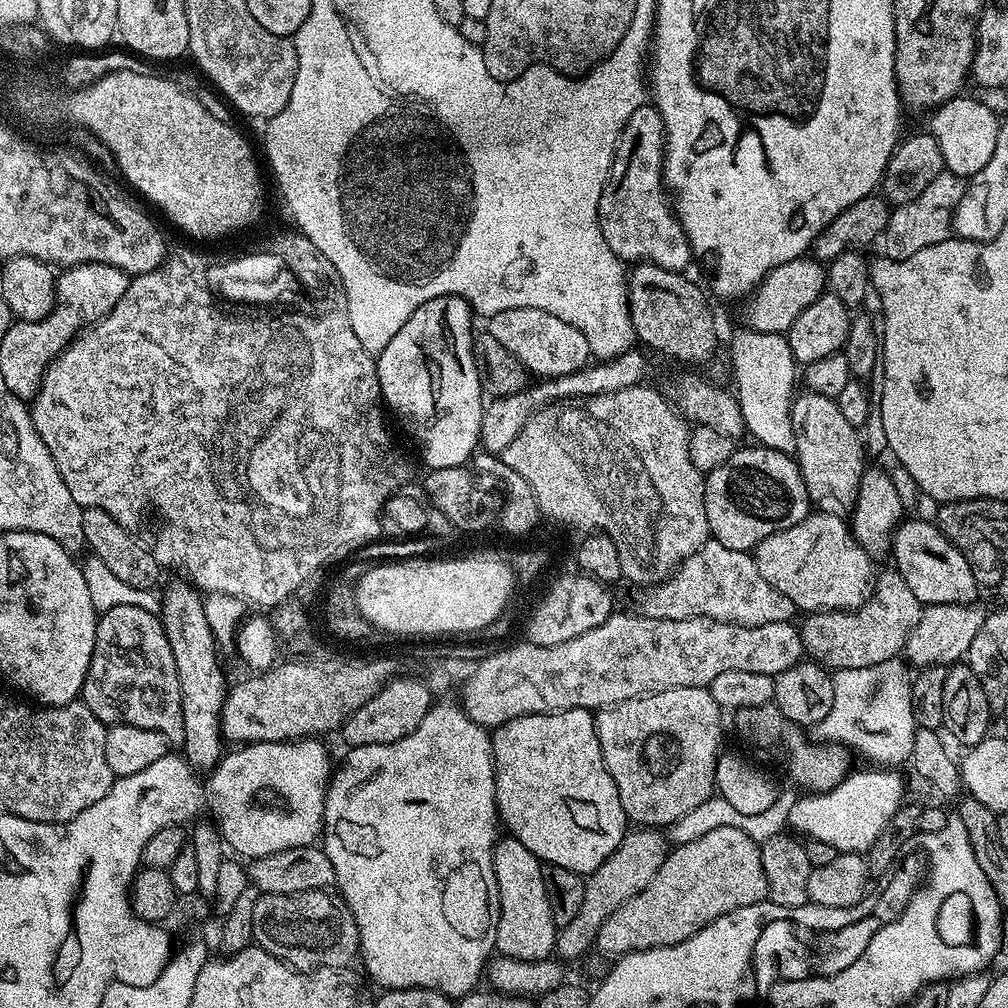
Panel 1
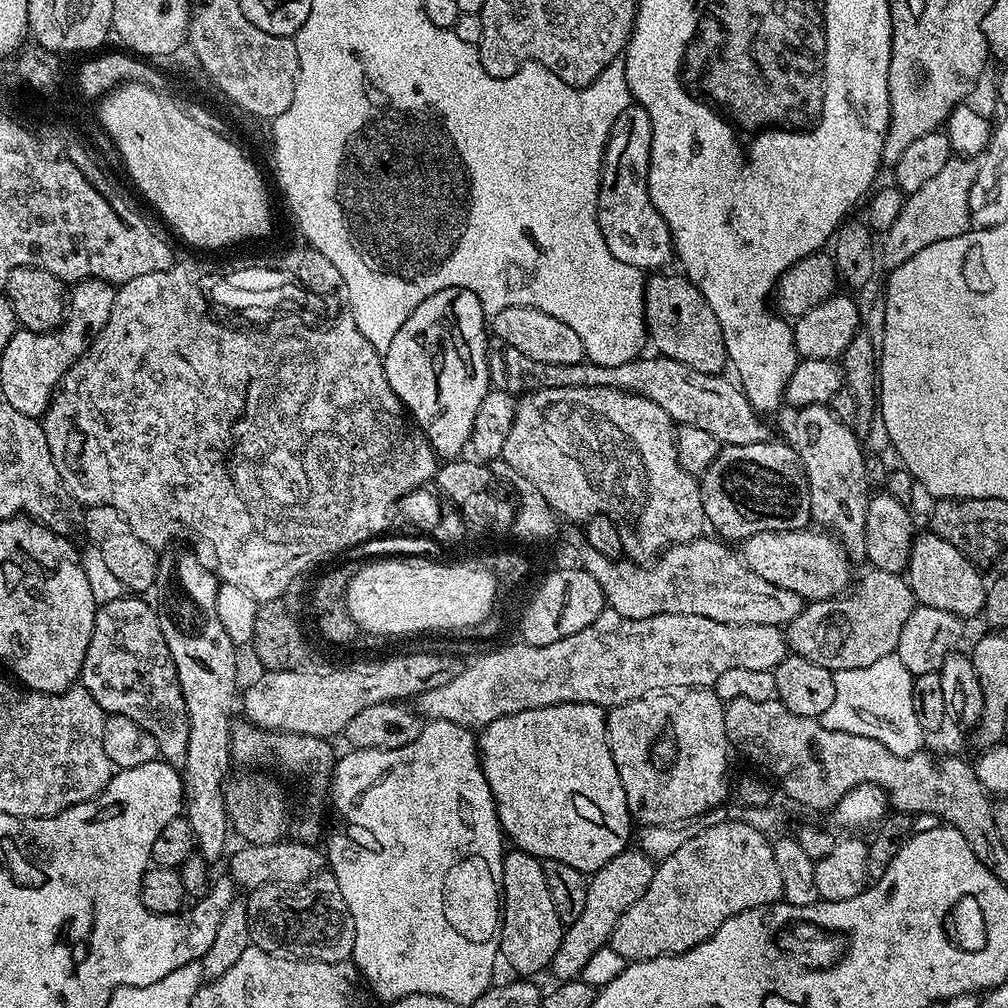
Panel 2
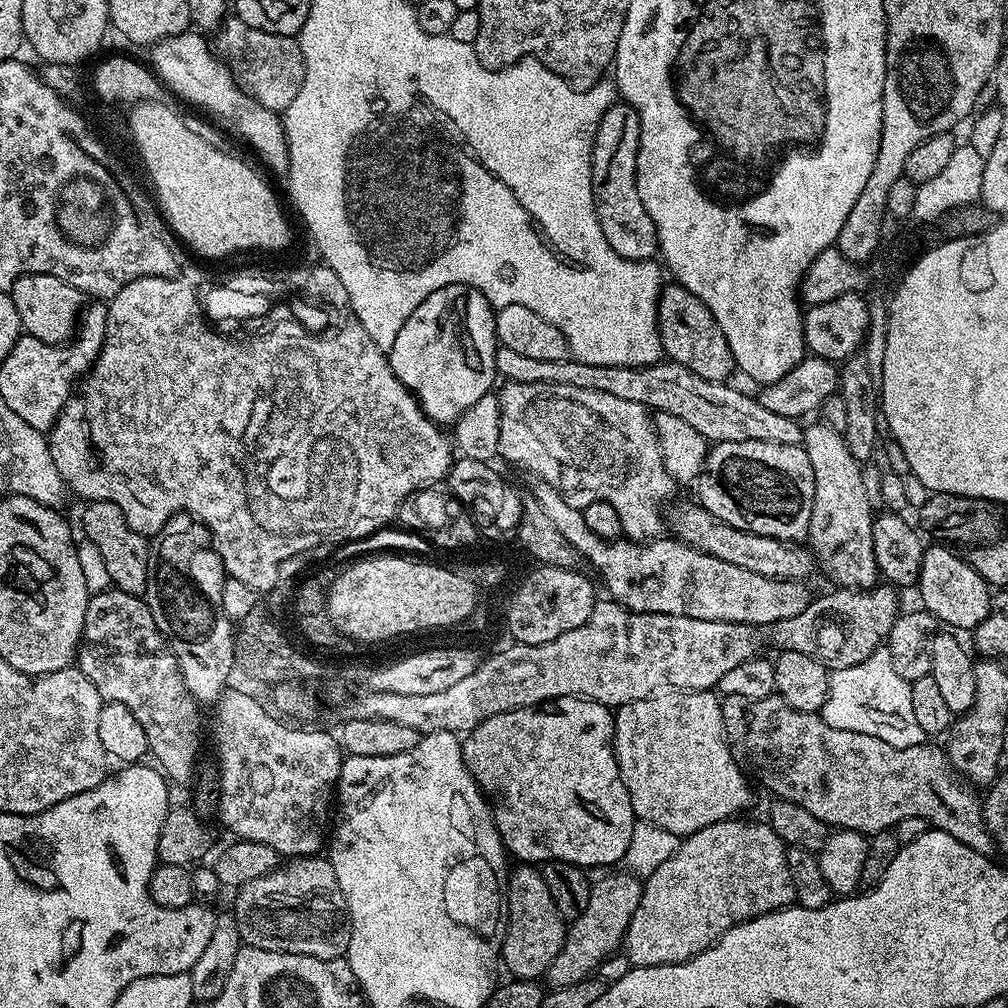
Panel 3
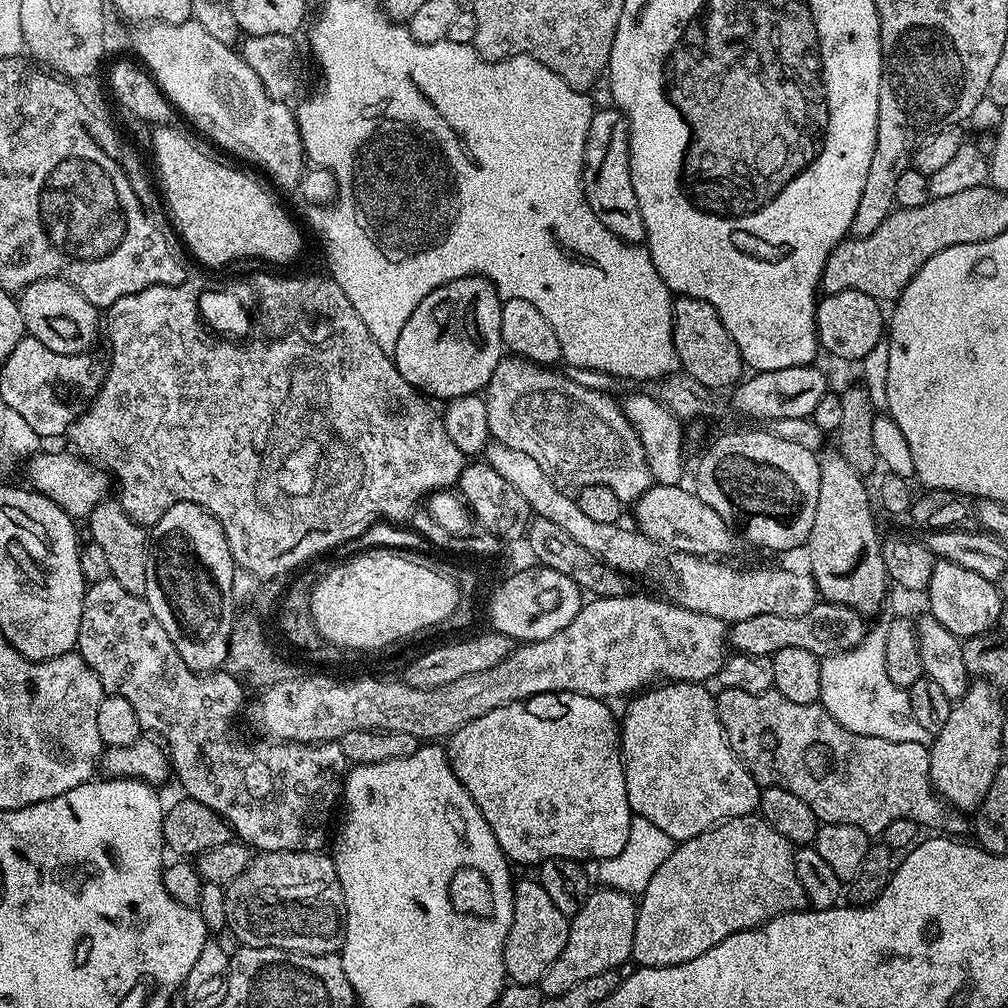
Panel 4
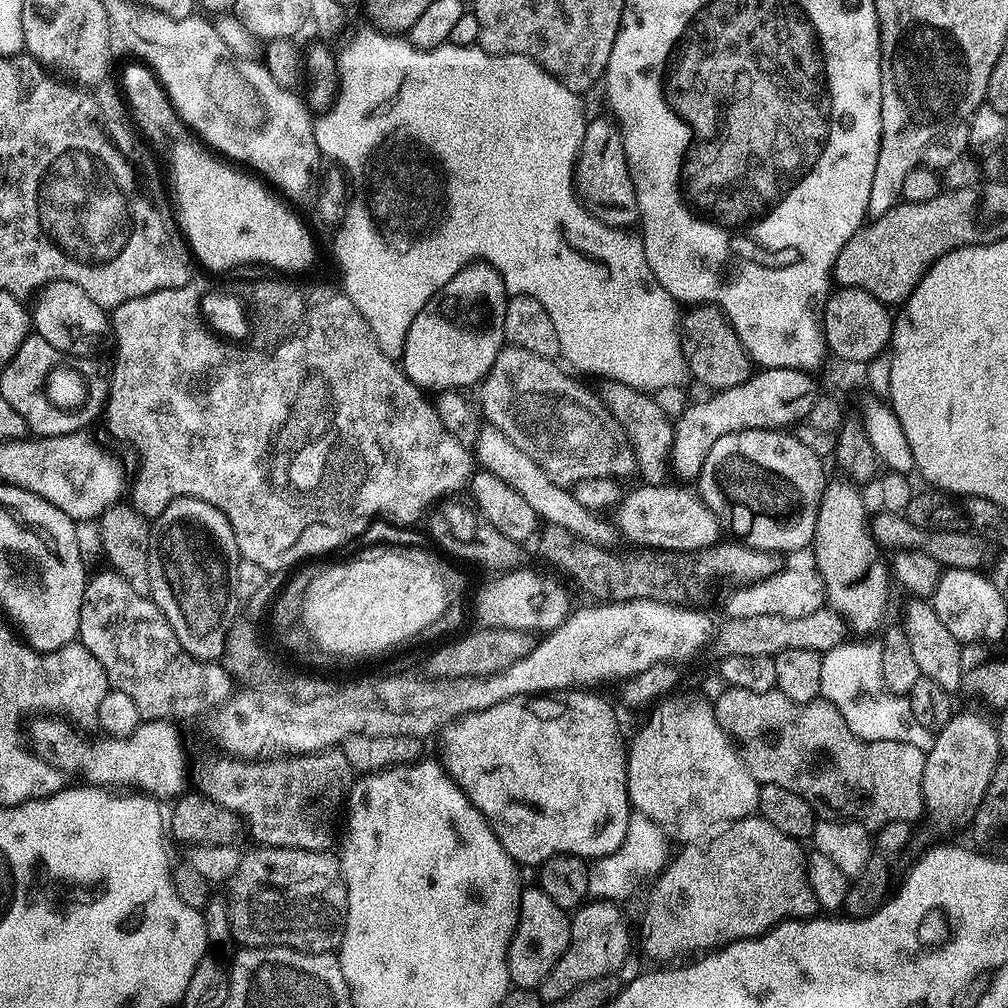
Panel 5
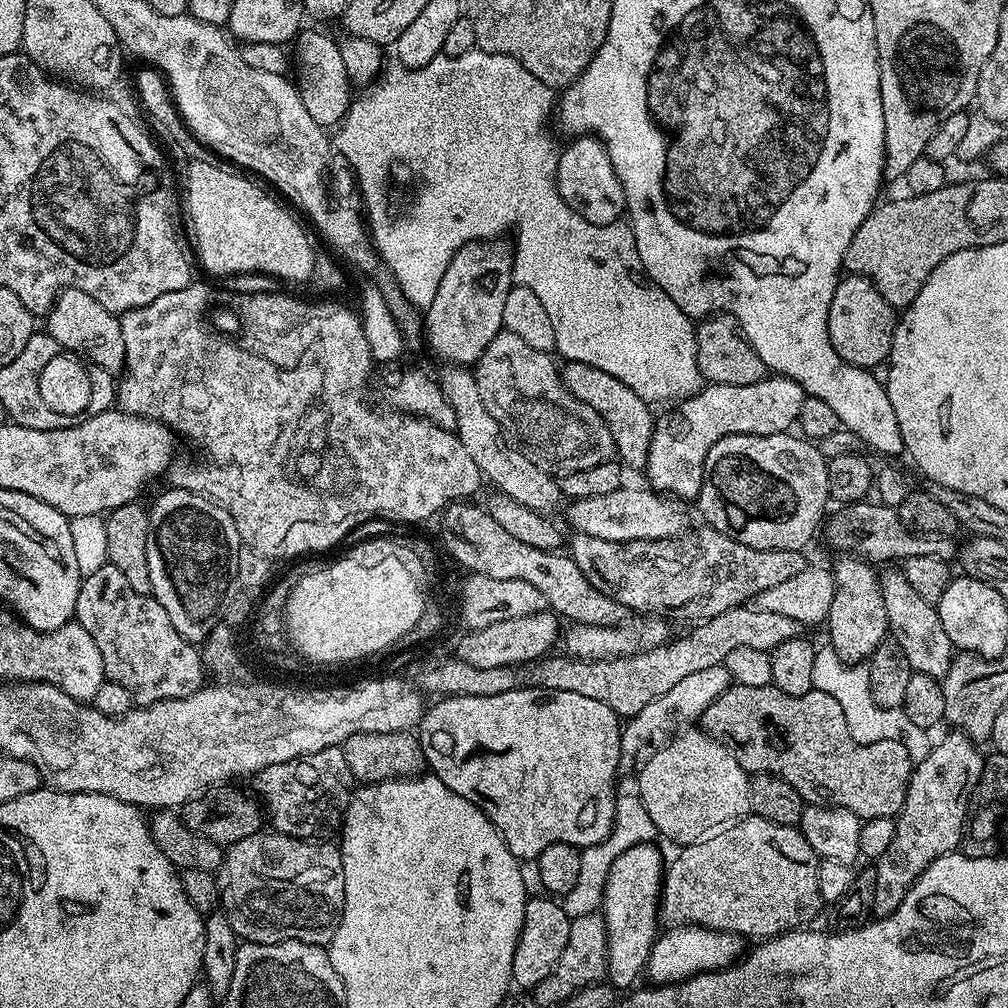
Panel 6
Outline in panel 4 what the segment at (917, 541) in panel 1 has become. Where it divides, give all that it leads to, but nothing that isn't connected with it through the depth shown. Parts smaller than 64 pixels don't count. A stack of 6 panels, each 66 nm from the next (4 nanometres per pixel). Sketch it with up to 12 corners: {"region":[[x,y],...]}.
{"region":[[936,561],[927,611],[950,634],[980,636],[1006,608],[993,581]]}

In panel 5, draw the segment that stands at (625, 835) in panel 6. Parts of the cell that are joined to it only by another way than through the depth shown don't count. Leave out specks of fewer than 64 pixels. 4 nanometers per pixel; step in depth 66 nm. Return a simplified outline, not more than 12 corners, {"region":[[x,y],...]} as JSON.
{"region":[[633,811],[624,841],[588,866],[587,895],[622,902],[670,859],[670,837]]}

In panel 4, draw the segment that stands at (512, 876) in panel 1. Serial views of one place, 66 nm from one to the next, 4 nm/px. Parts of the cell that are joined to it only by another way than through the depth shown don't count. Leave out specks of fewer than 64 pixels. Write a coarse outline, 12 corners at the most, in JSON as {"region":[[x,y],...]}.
{"region":[[539,879],[512,886],[504,971],[539,985],[562,954],[569,917]]}

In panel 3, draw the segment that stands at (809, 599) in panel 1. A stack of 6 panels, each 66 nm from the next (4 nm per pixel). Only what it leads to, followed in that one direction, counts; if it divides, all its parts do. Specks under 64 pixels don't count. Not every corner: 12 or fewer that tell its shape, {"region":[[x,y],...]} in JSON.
{"region":[[699,503],[669,511],[671,535],[775,580],[807,581],[814,556],[796,542],[715,520]]}

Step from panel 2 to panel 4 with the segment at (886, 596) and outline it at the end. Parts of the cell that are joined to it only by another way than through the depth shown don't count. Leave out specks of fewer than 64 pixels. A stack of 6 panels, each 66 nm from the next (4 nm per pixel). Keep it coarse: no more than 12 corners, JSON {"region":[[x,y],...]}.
{"region":[[818,602],[806,614],[758,614],[730,628],[736,652],[790,646],[821,658],[863,642],[865,617]]}

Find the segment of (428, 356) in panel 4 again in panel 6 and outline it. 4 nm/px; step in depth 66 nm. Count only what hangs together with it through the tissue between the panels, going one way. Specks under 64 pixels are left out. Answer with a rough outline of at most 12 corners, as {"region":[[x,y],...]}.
{"region":[[463,244],[422,322],[435,354],[472,366],[500,335],[512,253]]}

